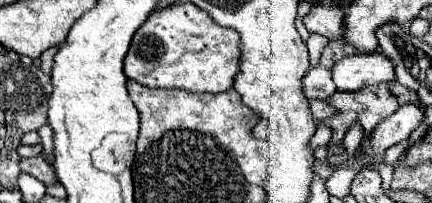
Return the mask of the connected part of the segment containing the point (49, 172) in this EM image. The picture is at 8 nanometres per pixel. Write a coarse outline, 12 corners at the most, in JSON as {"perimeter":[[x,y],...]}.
{"perimeter":[[46,154],[22,158],[20,170],[42,184],[58,182]]}

